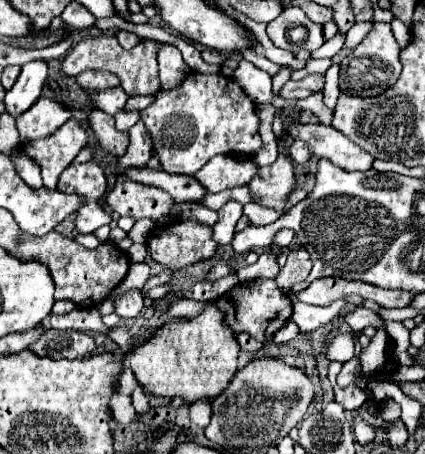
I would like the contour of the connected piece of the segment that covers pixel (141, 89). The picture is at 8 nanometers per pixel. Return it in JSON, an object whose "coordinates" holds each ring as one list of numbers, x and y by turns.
{"coordinates":[[99,36,87,38,75,44,61,62,61,74,69,78,77,78,85,70,107,70,113,72,121,80,121,88,127,96,149,96,159,92,159,74,157,74,157,48,161,44,153,40,141,40,133,50,121,48,117,38,113,36]]}

